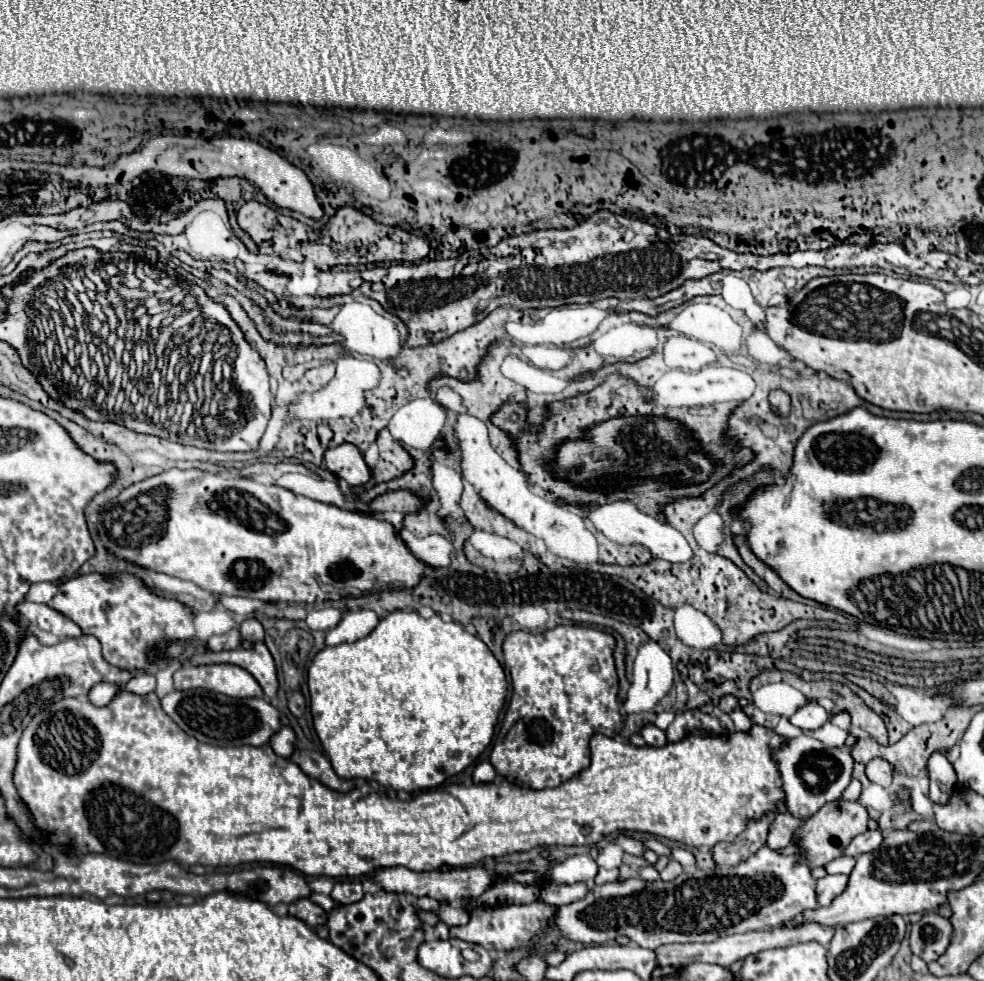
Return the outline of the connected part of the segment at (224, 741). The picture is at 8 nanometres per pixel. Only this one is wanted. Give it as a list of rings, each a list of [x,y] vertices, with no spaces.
[[[188,689],[174,691],[160,699],[162,709],[172,717],[172,721],[184,729],[188,735],[210,745],[252,745],[262,747],[270,741],[274,733],[280,731],[280,713],[264,699],[232,699],[208,689]]]

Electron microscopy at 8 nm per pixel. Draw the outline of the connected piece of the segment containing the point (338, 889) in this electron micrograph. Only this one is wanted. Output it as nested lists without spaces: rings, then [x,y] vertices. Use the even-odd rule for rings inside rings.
[[[354,879],[354,881],[336,881],[330,897],[332,897],[336,903],[342,903],[342,905],[356,903],[356,899],[362,899],[362,897],[364,897],[362,883],[360,883],[358,879]]]

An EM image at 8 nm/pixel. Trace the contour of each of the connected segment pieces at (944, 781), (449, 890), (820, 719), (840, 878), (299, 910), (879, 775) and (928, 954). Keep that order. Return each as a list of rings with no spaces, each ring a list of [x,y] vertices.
[[[934,751],[928,757],[928,773],[930,773],[930,799],[934,803],[946,803],[952,787],[956,785],[956,771],[944,753]]]
[[[378,867],[372,875],[370,881],[380,885],[384,891],[400,891],[400,893],[410,893],[414,897],[434,897],[438,901],[448,901],[456,903],[464,897],[480,897],[494,881],[492,873],[488,873],[484,867],[464,867],[464,869],[450,869],[446,873],[442,871],[410,871],[406,867]]]
[[[808,703],[808,705],[800,707],[800,709],[790,717],[790,723],[796,725],[796,727],[800,727],[800,729],[814,731],[814,729],[822,727],[828,719],[830,719],[830,715],[826,713],[824,707],[820,707],[818,703]]]
[[[826,875],[824,879],[816,881],[816,901],[820,905],[832,903],[840,891],[844,891],[844,883],[848,883],[848,875]]]
[[[298,899],[298,901],[294,901],[288,907],[288,915],[296,917],[296,919],[300,919],[304,923],[308,923],[308,927],[312,927],[312,929],[316,929],[316,927],[320,927],[320,925],[326,923],[326,911],[320,905],[312,903],[310,899]]]
[[[872,759],[866,767],[866,775],[870,781],[882,785],[882,787],[890,787],[892,783],[892,765],[884,759]]]
[[[928,911],[910,929],[910,949],[914,955],[930,963],[946,951],[950,935],[952,935],[952,925],[948,923],[948,919],[940,917],[934,911]]]

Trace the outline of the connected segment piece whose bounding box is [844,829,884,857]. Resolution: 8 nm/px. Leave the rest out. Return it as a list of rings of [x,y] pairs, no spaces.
[[[876,829],[876,831],[864,831],[862,835],[858,835],[858,837],[852,839],[852,843],[846,847],[844,853],[850,855],[850,857],[858,857],[862,853],[874,851],[876,847],[880,847],[882,841],[884,841],[884,835],[882,835],[880,829]]]

